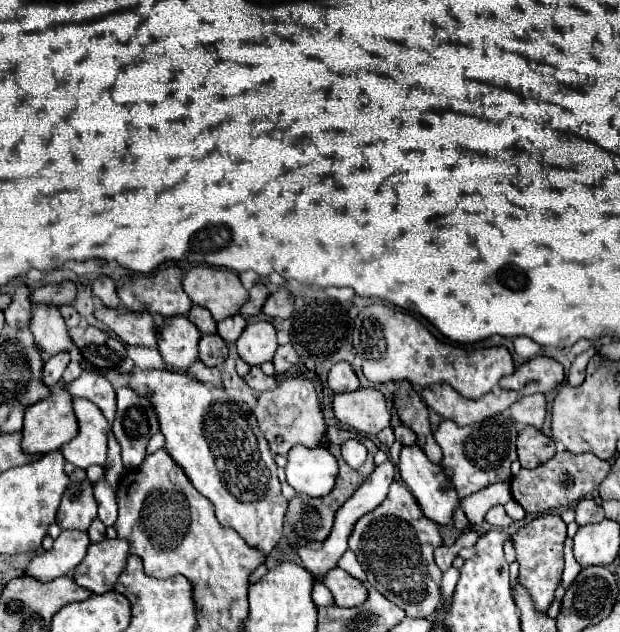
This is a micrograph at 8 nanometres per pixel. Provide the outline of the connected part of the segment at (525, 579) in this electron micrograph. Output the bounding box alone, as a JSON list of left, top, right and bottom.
[512,514,566,612]

